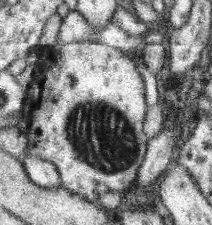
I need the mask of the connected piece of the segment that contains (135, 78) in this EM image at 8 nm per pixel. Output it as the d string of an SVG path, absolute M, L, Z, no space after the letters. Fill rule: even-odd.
M94 41L64 46L57 43L50 50L48 58L42 58L35 75L37 78L34 78L21 112L22 124L18 126L29 140L20 160L36 155L53 162L60 171L62 186L95 203L104 192L122 192L126 186L132 185L139 176L149 143L144 134L144 118L148 112L146 86L132 56Z

